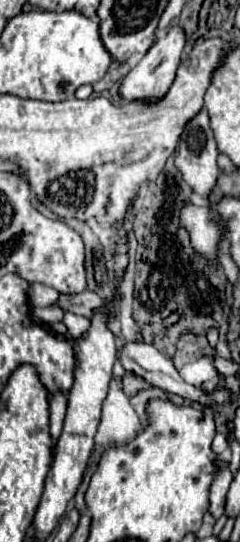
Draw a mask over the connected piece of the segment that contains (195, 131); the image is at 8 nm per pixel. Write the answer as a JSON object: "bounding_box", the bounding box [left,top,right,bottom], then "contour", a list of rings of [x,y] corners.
{"bounding_box":[175,109,221,199],"contour":[[[203,109],[183,131],[179,151],[175,151],[175,165],[189,187],[205,199],[209,199],[221,173],[217,157],[215,135],[209,125],[209,115]]]}

